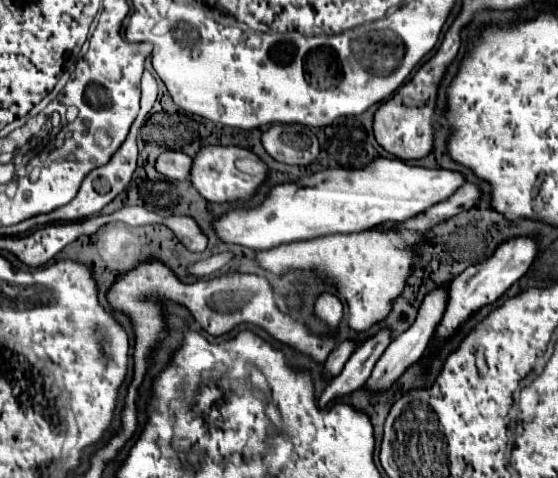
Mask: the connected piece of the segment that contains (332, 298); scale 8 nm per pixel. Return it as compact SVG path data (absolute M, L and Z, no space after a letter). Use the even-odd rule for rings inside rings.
M325 291L315 301L315 315L323 323L327 323L329 331L335 331L337 325L339 325L339 321L341 321L341 317L343 317L343 303L339 301L337 295Z

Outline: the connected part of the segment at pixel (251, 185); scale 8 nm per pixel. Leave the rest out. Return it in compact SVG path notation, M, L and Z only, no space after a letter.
M207 145L201 147L201 151L193 157L189 181L207 201L225 203L225 201L249 199L257 191L257 187L265 181L265 177L267 177L267 165L251 151L233 145L231 147Z

